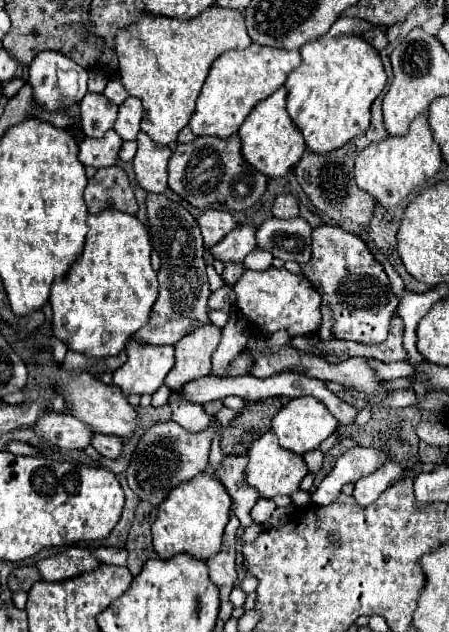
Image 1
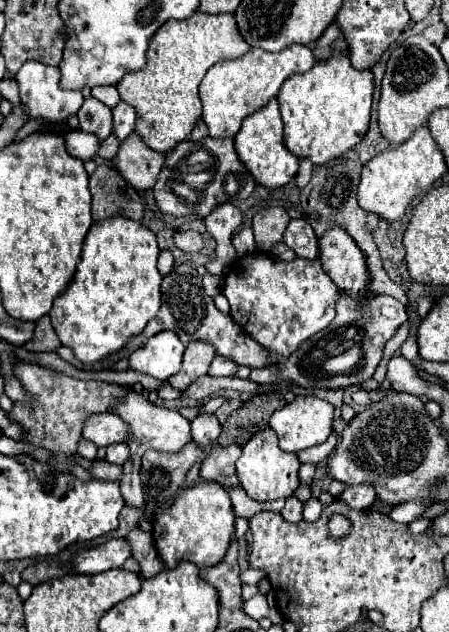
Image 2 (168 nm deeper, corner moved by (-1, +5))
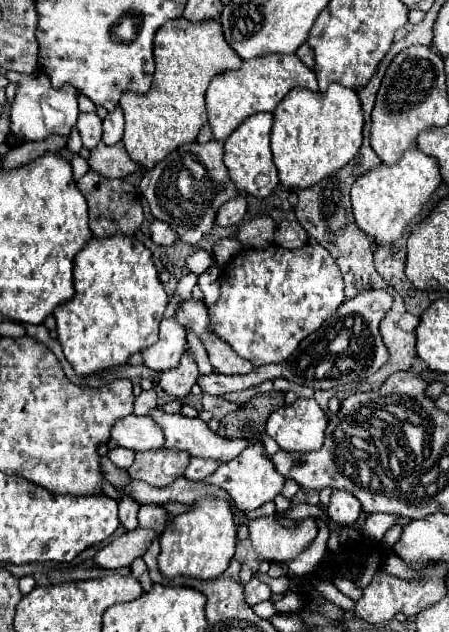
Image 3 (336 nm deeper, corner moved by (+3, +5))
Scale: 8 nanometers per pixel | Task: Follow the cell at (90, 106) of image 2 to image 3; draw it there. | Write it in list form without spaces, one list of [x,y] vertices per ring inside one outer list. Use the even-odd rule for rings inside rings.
[[[81,112],[79,120],[77,120],[77,128],[81,132],[81,140],[85,148],[93,148],[101,142],[103,136],[103,126],[101,126],[101,118],[95,112]]]

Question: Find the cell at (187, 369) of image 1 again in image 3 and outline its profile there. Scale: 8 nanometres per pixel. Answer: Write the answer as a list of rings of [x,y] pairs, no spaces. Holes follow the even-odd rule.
[[[185,352],[185,354],[181,356],[179,366],[177,366],[175,370],[165,370],[165,372],[161,372],[161,376],[159,376],[159,386],[161,386],[167,394],[171,394],[171,396],[175,396],[175,398],[185,398],[185,396],[191,392],[191,388],[193,388],[193,384],[197,382],[197,378],[199,378],[197,364],[195,364],[195,360],[191,358],[191,354]]]

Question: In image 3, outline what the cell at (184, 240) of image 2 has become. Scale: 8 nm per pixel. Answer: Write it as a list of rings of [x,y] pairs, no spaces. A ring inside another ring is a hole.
[[[155,220],[151,224],[151,238],[159,246],[171,246],[177,242],[177,234],[171,230],[171,226],[165,222],[159,222],[159,220]]]

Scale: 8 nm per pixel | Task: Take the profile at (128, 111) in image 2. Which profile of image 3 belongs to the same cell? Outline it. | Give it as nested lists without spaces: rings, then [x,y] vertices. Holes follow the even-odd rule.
[[[117,106],[113,112],[107,114],[107,118],[103,120],[103,142],[107,146],[111,144],[117,144],[121,138],[123,138],[123,124],[125,124],[125,118],[123,118],[123,110]]]

